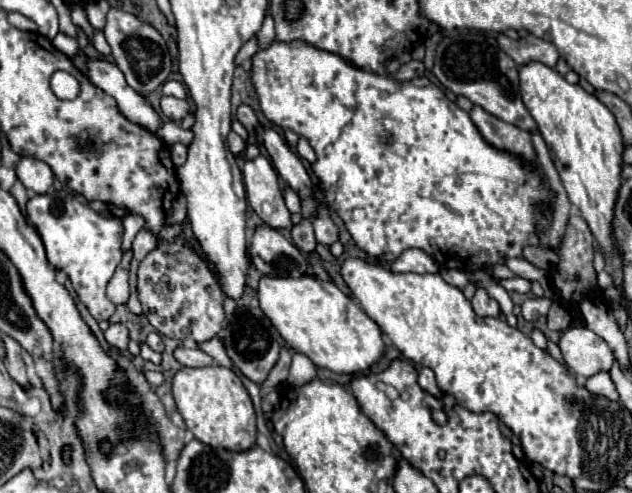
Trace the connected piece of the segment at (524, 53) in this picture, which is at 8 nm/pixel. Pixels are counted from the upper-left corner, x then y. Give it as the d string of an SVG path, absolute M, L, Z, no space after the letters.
M498 34L496 40L502 46L502 50L506 50L506 54L510 54L510 58L518 66L528 64L532 60L538 60L538 62L554 68L558 62L556 46L552 42L536 38L532 34L528 38L520 38L520 40L510 40L506 34Z

